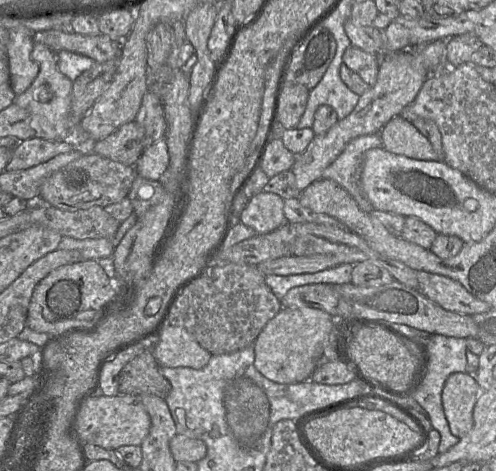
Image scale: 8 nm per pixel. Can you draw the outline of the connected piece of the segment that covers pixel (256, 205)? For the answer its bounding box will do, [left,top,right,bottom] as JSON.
[240,191,287,234]

